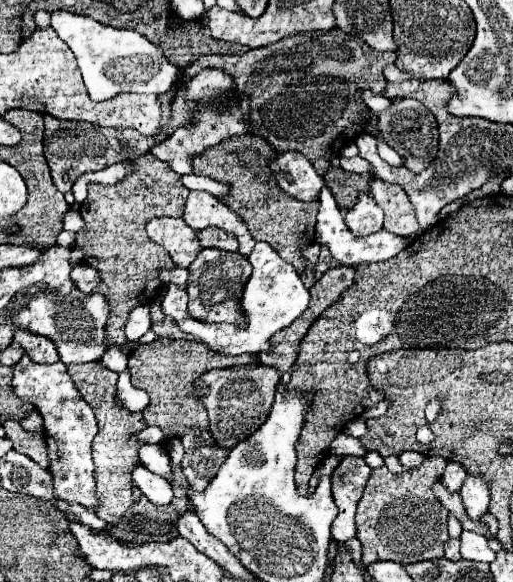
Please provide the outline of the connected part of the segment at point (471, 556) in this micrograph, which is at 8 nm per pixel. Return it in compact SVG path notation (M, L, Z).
M471 531L461 533L461 555L463 555L463 559L485 561L485 563L491 563L495 559L495 553L489 549L487 539L483 535L477 535Z

